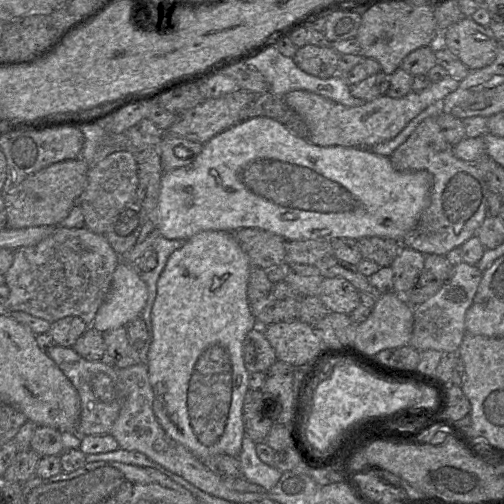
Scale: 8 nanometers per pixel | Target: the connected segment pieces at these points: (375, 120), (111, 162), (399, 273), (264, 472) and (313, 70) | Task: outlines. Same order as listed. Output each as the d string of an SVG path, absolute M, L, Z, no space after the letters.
M448 75L420 92L411 91L402 98L383 95L356 107L347 107L306 90L291 91L283 100L304 120L308 128L307 140L312 144L321 147L370 148L393 139L427 107L439 105L448 94L458 88L459 84L458 80Z
M128 150L117 151L94 166L90 166L87 187L78 198L85 227L96 234L105 234L112 219L131 201L136 200L138 173L135 156Z
M402 246L393 260L393 291L406 295L415 285L425 263L425 255L412 248Z
M244 435L241 450L237 456L240 464L240 475L247 481L271 489L279 481L282 472L262 462L256 453L256 443Z
M310 43L298 48L292 57L304 72L318 78L330 78L338 73L340 54L330 45L319 47Z

